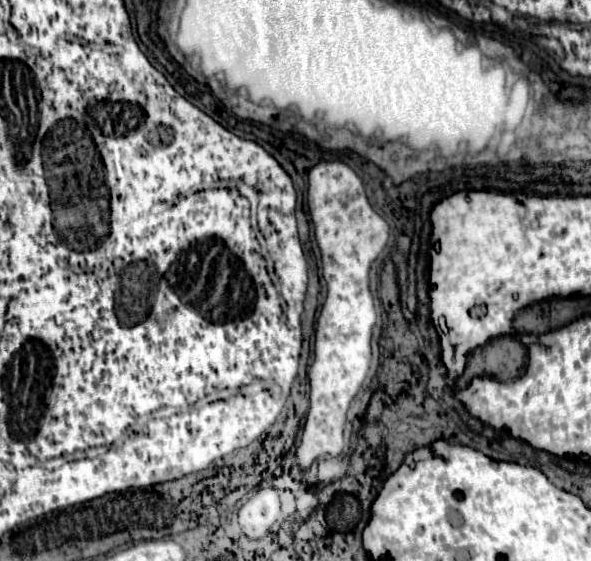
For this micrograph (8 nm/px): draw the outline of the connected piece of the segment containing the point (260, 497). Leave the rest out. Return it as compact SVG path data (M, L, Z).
M263 488L251 496L239 510L239 526L247 538L261 538L279 516L279 494L273 488Z

